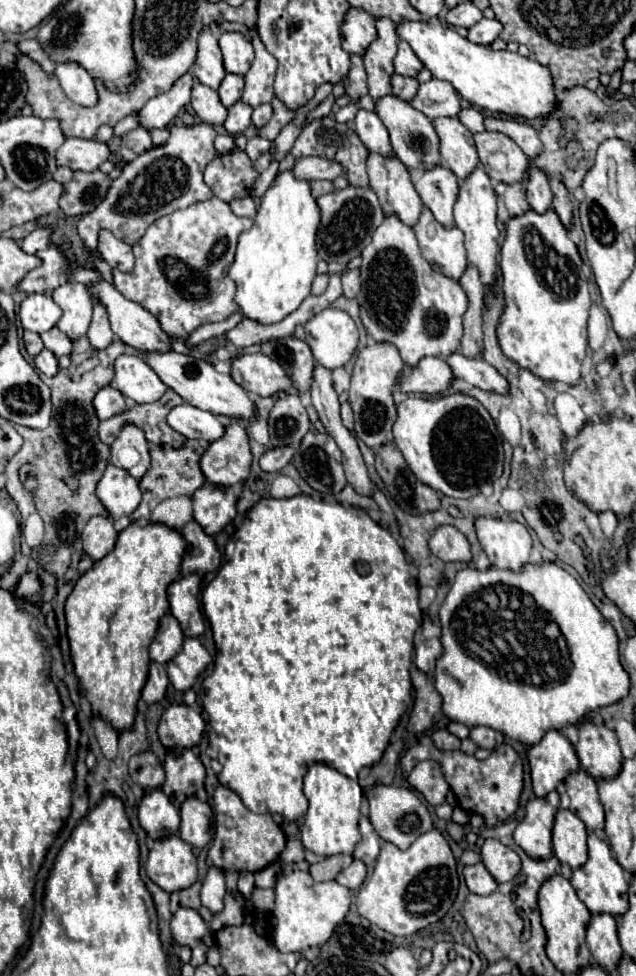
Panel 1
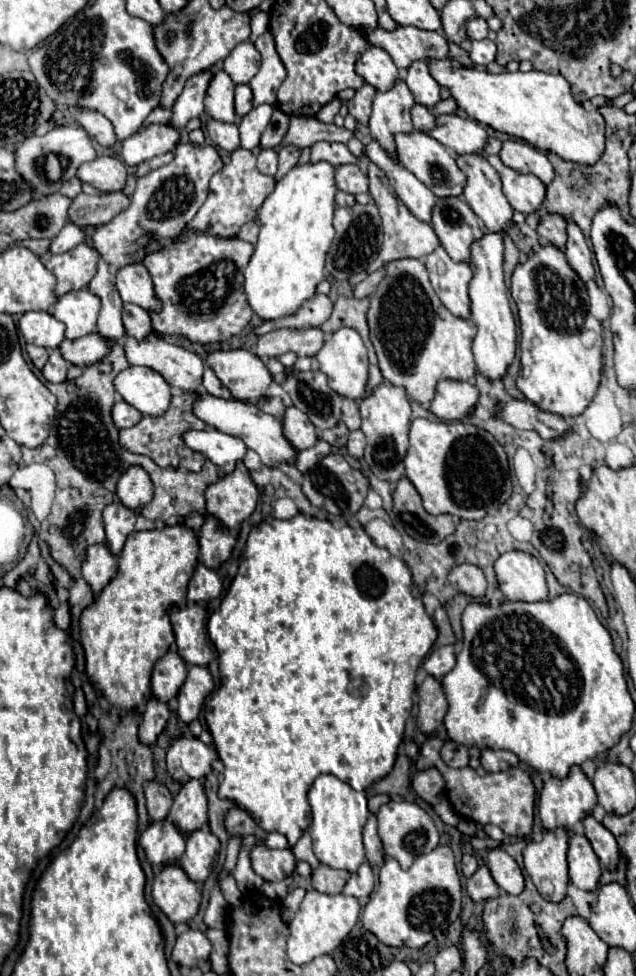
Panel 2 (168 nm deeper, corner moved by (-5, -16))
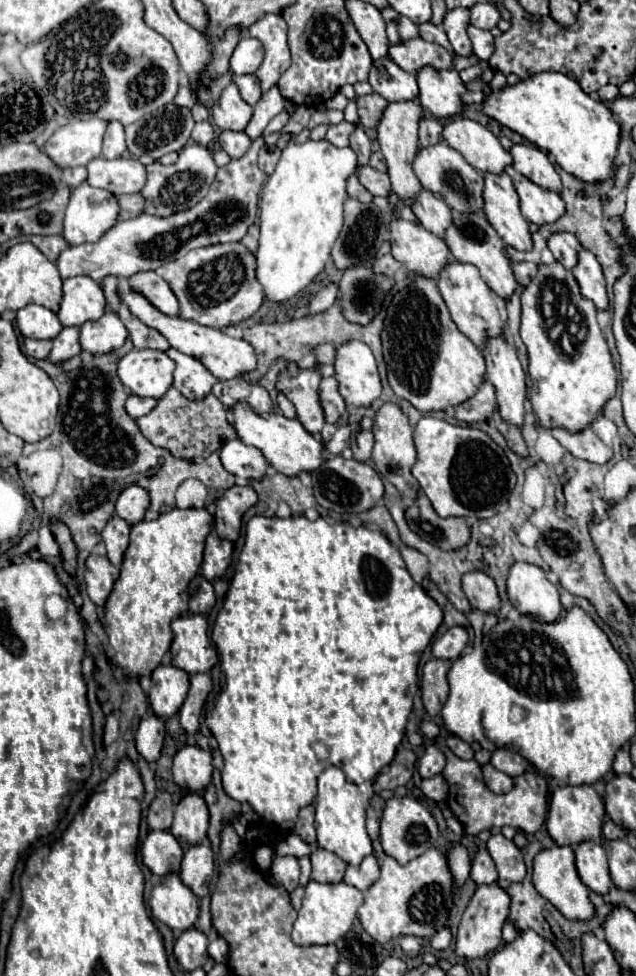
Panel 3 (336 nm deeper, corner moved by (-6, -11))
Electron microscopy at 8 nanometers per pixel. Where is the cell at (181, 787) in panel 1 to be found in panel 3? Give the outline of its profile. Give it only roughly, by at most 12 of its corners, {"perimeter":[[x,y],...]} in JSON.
{"perimeter":[[199,793],[177,803],[171,833],[191,847],[207,837],[209,811]]}

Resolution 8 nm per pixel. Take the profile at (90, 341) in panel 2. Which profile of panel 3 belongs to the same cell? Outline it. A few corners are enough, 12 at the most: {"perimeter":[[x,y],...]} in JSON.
{"perimeter":[[105,311],[81,327],[87,353],[117,351],[127,339],[119,315]]}

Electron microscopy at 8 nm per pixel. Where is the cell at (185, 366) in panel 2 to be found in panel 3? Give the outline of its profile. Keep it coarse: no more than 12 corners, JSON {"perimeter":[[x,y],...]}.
{"perimeter":[[173,347],[177,363],[173,387],[185,397],[203,399],[217,383],[195,357]]}

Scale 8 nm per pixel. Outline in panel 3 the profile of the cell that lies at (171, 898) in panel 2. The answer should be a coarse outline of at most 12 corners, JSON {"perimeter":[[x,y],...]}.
{"perimeter":[[167,873],[153,887],[151,913],[173,931],[195,925],[197,895]]}

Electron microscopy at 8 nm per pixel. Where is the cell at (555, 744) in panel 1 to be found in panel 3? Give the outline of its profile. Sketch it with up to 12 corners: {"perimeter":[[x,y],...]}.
{"perimeter":[[591,785],[555,789],[547,831],[557,845],[597,841],[605,817]]}

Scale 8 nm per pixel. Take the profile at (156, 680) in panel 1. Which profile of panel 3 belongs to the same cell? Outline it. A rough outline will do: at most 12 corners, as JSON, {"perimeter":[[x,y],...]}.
{"perimeter":[[157,715],[141,719],[135,741],[149,761],[159,759],[165,723]]}

